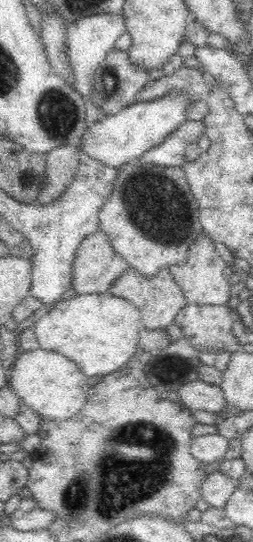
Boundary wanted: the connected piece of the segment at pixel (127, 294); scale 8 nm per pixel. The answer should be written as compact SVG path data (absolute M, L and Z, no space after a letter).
M129 267L111 285L109 293L119 298L127 299L140 311L142 326L145 329L165 329L170 324L175 324L177 314L185 308L187 302L177 281L169 269L159 269L151 278L143 277L137 270Z

